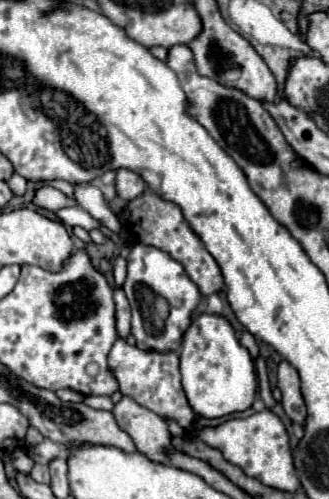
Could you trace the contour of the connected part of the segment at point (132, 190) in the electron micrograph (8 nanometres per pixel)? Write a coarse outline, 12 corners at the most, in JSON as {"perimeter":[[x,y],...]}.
{"perimeter":[[117,169],[115,189],[123,201],[143,193],[135,171]]}

